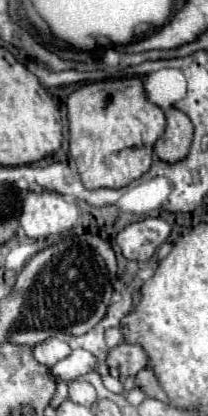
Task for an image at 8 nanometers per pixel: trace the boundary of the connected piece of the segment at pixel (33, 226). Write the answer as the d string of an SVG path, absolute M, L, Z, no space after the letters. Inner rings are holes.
M28 191L21 208L20 224L32 239L44 239L70 231L80 217L76 203L68 203L56 191Z

